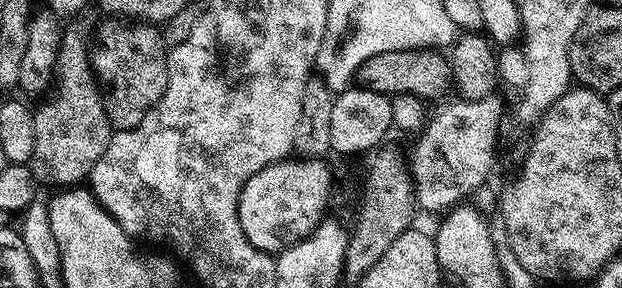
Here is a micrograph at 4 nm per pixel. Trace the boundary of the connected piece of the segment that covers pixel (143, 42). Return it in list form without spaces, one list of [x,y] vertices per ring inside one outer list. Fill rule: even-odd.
[[[155,24],[139,26],[103,26],[99,43],[89,50],[91,69],[101,87],[107,120],[115,130],[128,130],[145,120],[167,87],[168,47],[160,27]]]

